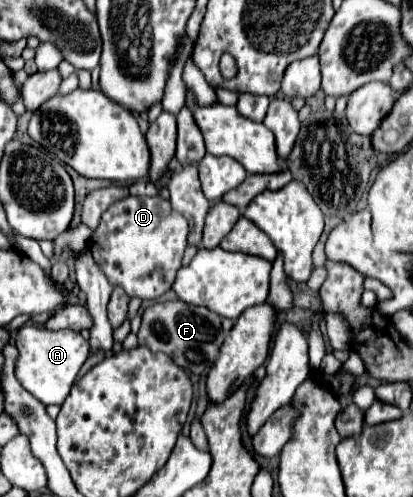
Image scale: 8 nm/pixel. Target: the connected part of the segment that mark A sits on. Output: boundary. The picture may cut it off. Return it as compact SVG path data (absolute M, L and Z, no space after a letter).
M24 325L18 329L16 347L20 351L20 359L16 363L16 375L20 383L44 405L62 405L66 395L70 393L76 375L84 361L90 355L90 343L76 331L48 331L40 325Z

